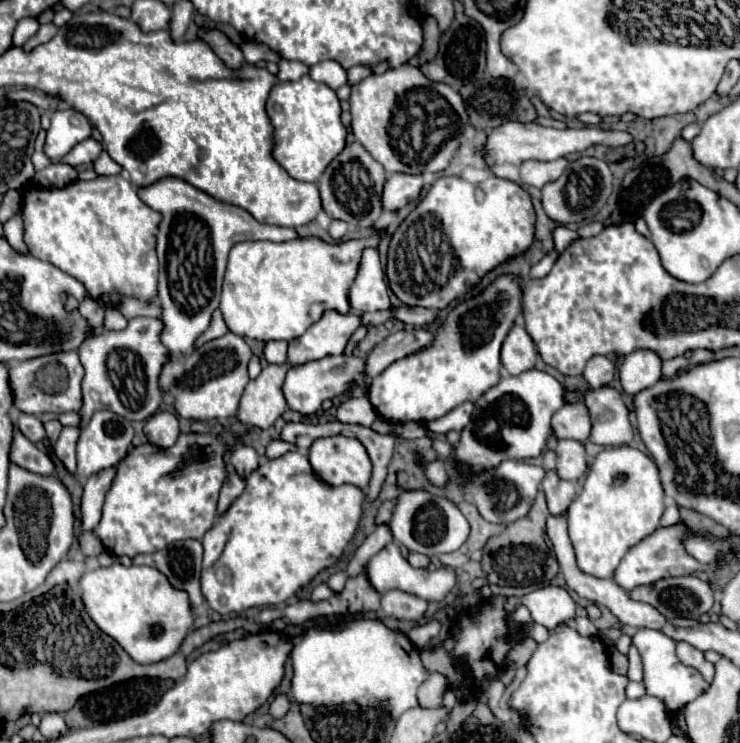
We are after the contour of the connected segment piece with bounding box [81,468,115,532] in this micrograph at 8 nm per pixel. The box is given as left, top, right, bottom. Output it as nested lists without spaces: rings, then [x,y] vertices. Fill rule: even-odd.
[[[109,468],[105,472],[99,472],[97,476],[91,476],[85,482],[83,498],[81,498],[81,530],[93,532],[101,520],[101,508],[105,500],[105,492],[111,486],[111,480],[115,476],[115,468]]]

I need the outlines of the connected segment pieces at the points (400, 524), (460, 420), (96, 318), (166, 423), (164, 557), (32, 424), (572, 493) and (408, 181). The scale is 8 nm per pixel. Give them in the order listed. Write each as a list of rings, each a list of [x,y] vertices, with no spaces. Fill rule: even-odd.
[[[405,490],[399,494],[397,506],[389,520],[389,530],[393,538],[409,552],[419,552],[425,556],[455,552],[469,538],[469,522],[461,510],[445,496],[435,496],[427,490]]]
[[[465,402],[457,408],[453,408],[449,414],[445,414],[441,420],[433,420],[427,424],[431,432],[449,432],[449,430],[463,430],[465,424],[471,420],[473,412],[473,402]]]
[[[86,298],[78,307],[81,315],[87,319],[92,327],[102,327],[104,324],[104,307],[100,307],[97,301]]]
[[[155,412],[151,418],[147,418],[143,432],[151,444],[157,444],[159,448],[169,448],[175,444],[181,430],[175,414]]]
[[[181,540],[163,550],[153,554],[137,554],[133,564],[153,566],[163,572],[169,582],[189,594],[193,606],[203,602],[203,594],[199,588],[201,576],[201,560],[203,560],[203,546],[199,540]]]
[[[19,414],[17,416],[17,428],[31,440],[31,442],[39,442],[45,438],[45,430],[39,418],[31,416],[31,414]]]
[[[547,470],[541,486],[543,486],[543,492],[547,496],[547,504],[549,504],[551,514],[567,512],[571,500],[577,498],[575,484],[569,480],[561,480],[555,470]]]
[[[389,174],[383,194],[381,194],[381,204],[383,210],[399,210],[411,202],[419,200],[421,194],[421,178],[413,174]]]

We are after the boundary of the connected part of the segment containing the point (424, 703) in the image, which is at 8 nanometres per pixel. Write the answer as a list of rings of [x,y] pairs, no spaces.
[[[431,674],[419,688],[417,698],[421,708],[437,708],[447,690],[447,680],[441,674]]]

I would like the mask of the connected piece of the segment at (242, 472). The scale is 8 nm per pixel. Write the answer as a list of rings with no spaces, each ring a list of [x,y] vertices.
[[[237,446],[231,452],[231,464],[241,478],[249,478],[253,470],[259,468],[259,462],[261,462],[261,456],[251,446]]]

